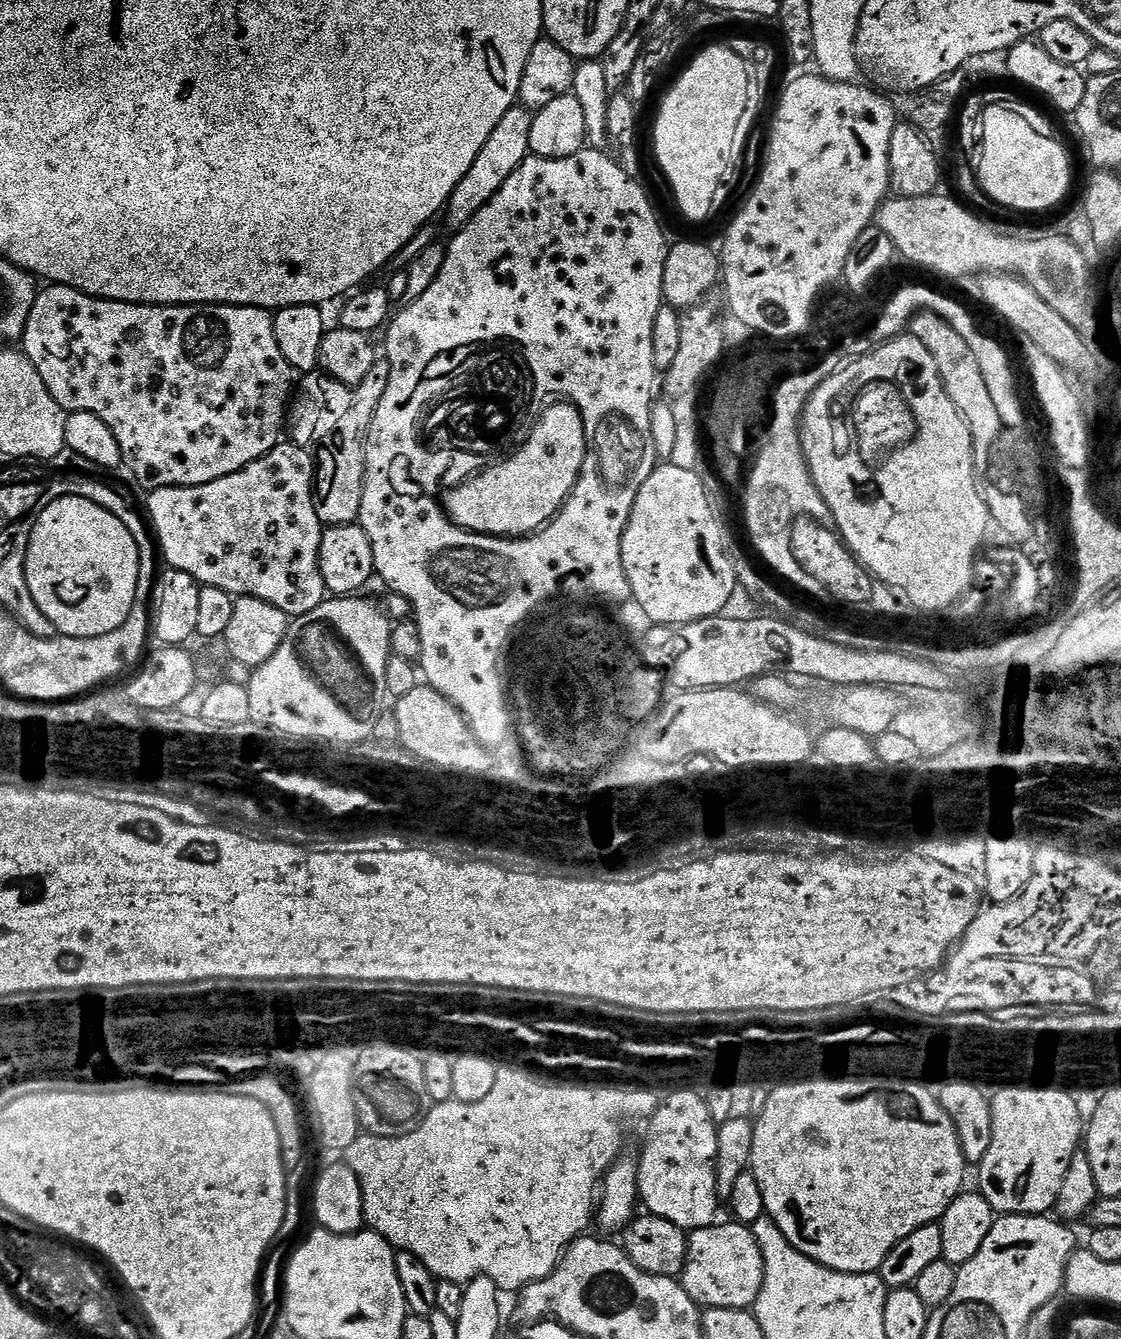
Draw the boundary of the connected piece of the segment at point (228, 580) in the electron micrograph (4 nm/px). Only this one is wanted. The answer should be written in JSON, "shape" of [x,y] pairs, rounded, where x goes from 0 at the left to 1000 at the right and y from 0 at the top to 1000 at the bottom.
{"shape":[[[251,330],[246,332],[244,336],[241,336],[234,342],[223,345],[223,348],[219,348],[202,357],[194,357],[191,360],[184,360],[177,363],[166,363],[165,364],[135,365],[131,368],[132,384],[130,383],[130,385],[137,395],[142,412],[144,413],[146,412],[146,415],[150,417],[148,419],[149,423],[162,426],[166,429],[169,429],[169,432],[176,433],[179,438],[194,438],[194,441],[203,442],[208,447],[226,445],[234,450],[241,450],[241,453],[248,453],[248,456],[252,456],[259,462],[263,462],[269,459],[277,459],[277,456],[283,454],[291,447],[289,432],[285,428],[285,406],[287,405],[289,394],[280,381],[278,356],[279,338],[274,334],[268,334],[261,330]]]}

